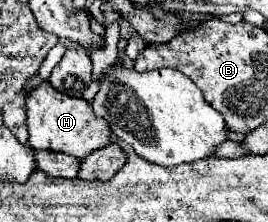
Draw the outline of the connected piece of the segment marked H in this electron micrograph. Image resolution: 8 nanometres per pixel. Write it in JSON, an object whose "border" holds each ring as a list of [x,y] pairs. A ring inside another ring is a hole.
{"border":[[[48,81],[40,83],[26,99],[26,115],[28,115],[28,133],[30,133],[28,143],[34,149],[66,153],[84,159],[96,149],[110,145],[112,137],[110,127],[106,125],[106,121],[102,121],[102,117],[94,115],[92,105],[84,99],[68,97],[56,91]]]}

